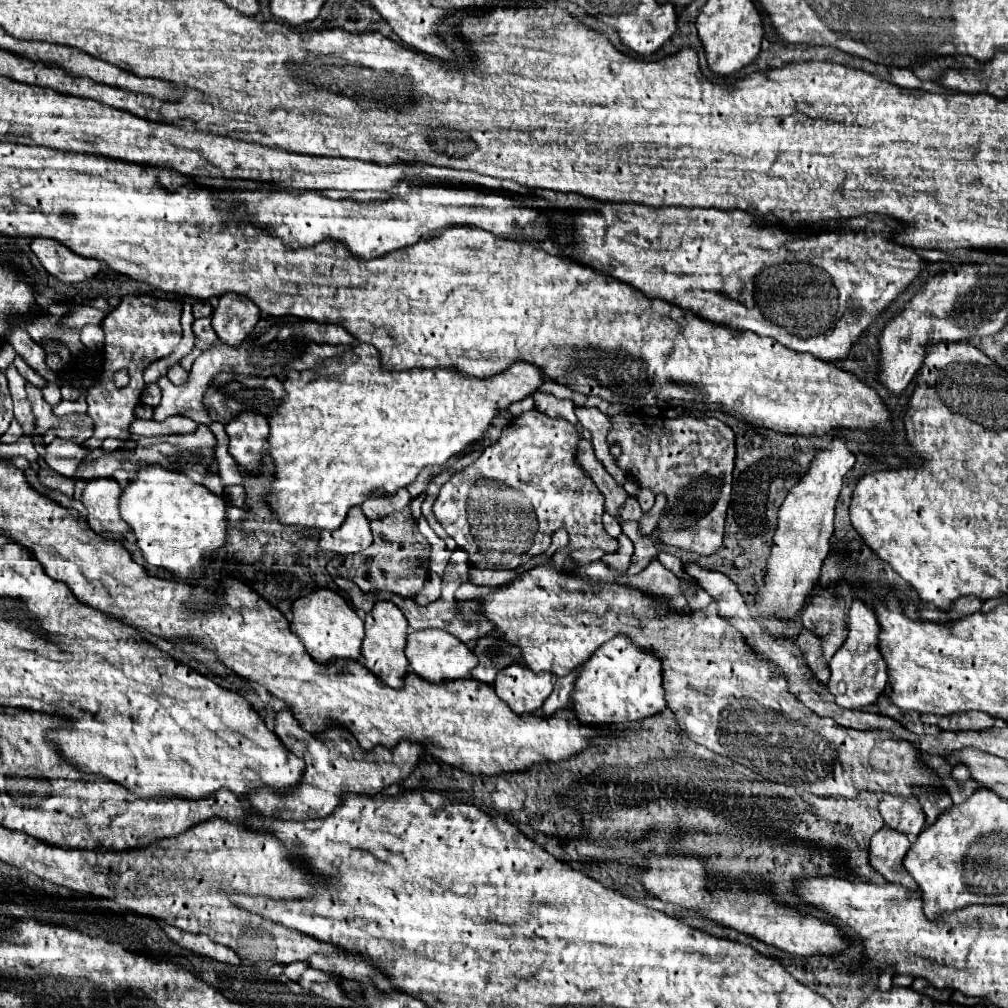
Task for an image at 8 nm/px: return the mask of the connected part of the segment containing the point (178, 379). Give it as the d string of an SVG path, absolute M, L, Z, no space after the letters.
M177 364L169 368L167 377L173 384L182 385L188 381L189 372L187 372L180 364Z

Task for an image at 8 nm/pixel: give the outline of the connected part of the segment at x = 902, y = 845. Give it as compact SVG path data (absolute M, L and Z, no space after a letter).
M883 827L871 837L869 847L869 865L879 871L889 883L905 885L907 889L915 891L917 883L913 877L903 869L903 857L907 855L911 843L905 835L899 831L891 831L889 827Z

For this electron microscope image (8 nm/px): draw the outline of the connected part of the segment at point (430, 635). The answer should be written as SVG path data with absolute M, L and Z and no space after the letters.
M441 629L411 631L409 637L407 637L405 655L409 659L411 671L417 673L427 683L445 683L445 681L465 679L475 669L475 663L479 663L479 659L475 657L475 653L471 651L469 645L465 645L455 635L451 635L447 631L441 631Z

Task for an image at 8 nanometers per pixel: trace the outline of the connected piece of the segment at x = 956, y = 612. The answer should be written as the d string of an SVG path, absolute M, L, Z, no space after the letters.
M961 597L954 603L954 608L948 613L948 622L954 622L957 619L973 614L979 611L983 601L976 597Z

